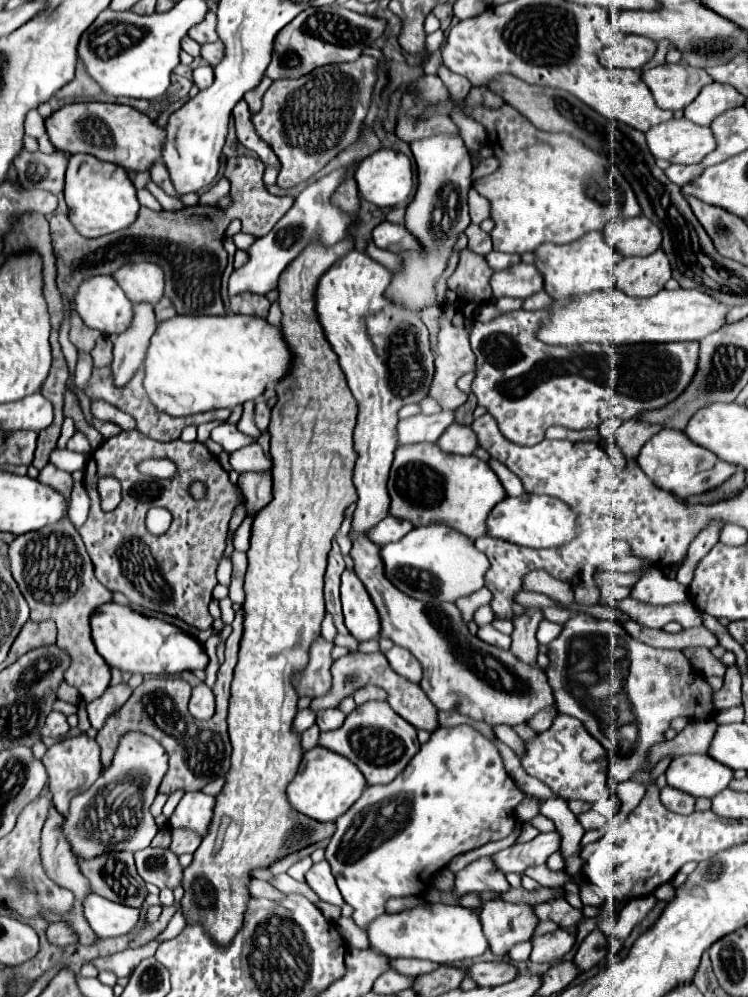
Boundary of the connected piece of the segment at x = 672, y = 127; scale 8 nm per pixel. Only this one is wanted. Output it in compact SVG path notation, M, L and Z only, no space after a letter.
M670 119L652 127L646 133L650 153L656 159L670 163L692 165L700 163L716 149L716 139L710 127L700 127L688 119Z

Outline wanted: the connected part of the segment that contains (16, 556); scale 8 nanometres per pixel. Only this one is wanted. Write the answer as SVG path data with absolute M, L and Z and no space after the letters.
M68 517L56 521L54 525L42 527L18 535L8 549L8 559L12 575L30 605L32 621L52 619L58 629L56 645L70 655L70 667L64 673L68 685L76 687L80 697L90 703L104 693L110 683L110 665L98 655L90 637L90 613L102 603L112 601L112 591L108 591L96 577L92 561Z

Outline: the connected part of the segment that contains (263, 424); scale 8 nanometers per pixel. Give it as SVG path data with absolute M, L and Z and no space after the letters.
M258 399L258 401L256 401L254 421L256 421L256 427L258 427L260 431L266 431L266 429L268 429L268 423L270 423L270 409L268 409L268 405L266 405L264 399Z

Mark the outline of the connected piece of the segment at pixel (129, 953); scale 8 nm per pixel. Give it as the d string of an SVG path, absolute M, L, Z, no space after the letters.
M150 941L146 947L140 947L140 949L126 949L126 951L114 953L114 955L110 955L110 957L92 959L90 963L92 963L94 967L98 967L100 971L112 971L116 977L126 977L126 975L140 963L140 959L154 955L156 947L158 947L158 943Z

